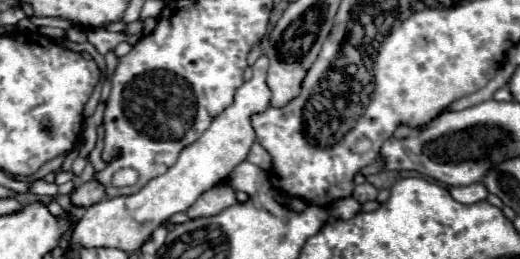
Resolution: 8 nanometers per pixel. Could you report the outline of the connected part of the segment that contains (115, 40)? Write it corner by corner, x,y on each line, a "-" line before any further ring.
88,29
88,41
96,47
98,53
106,53
110,49
114,49
120,41
130,41
130,43
136,43
140,37
134,35
134,37
128,37
124,33
108,33
106,29

